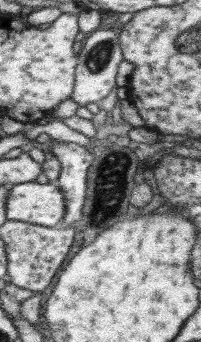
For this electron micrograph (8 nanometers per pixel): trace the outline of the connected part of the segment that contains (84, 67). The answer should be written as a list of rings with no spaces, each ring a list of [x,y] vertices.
[[[97,29],[89,33],[82,42],[79,54],[79,62],[75,69],[75,82],[71,97],[80,106],[87,103],[96,103],[112,93],[112,89],[117,87],[116,74],[118,65],[124,61],[122,48],[120,45],[119,33],[113,29]]]

